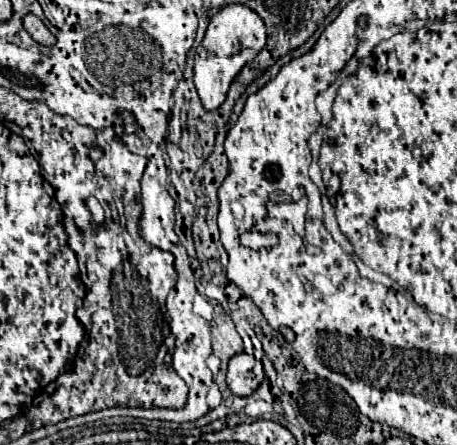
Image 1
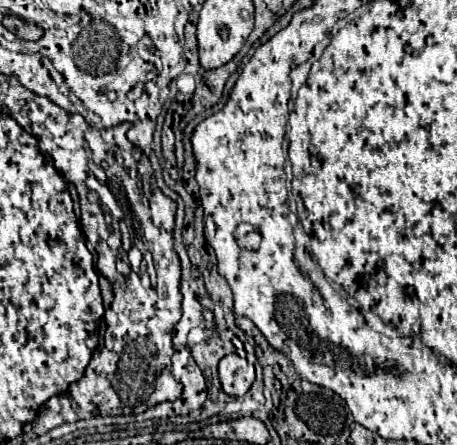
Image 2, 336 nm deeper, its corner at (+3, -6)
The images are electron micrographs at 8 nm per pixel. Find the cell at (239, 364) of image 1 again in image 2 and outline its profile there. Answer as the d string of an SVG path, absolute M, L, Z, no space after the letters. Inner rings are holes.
M232 353L220 361L220 383L226 395L244 395L254 383L254 365Z

